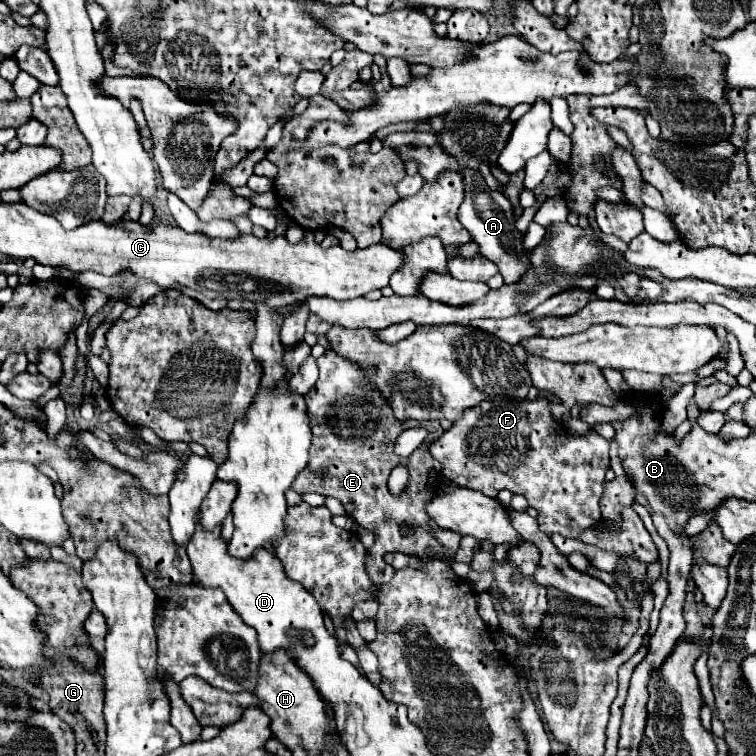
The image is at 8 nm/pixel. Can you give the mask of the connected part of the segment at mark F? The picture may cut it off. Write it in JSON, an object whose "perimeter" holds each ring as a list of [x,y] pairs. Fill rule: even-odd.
{"perimeter":[[[546,398],[480,402],[464,410],[462,418],[430,444],[430,454],[438,458],[442,474],[450,482],[492,498],[504,488],[512,494],[522,494],[540,512],[540,530],[558,532],[566,538],[578,538],[582,530],[600,520],[604,474],[610,468],[608,450],[610,442],[594,430],[588,430],[586,436],[566,432],[552,418]]]}

